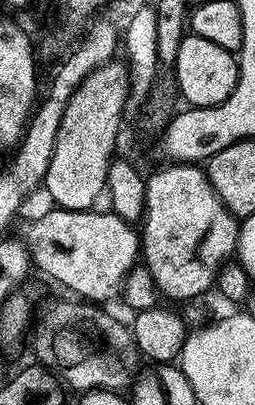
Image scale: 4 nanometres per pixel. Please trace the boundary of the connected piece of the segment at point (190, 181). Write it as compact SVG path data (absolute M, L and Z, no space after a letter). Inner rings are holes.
M166 164L163 170L147 177L146 201L140 219L140 254L145 269L151 274L157 293L170 298L194 298L215 285L218 270L235 253L239 219L224 208L220 196L206 178L206 171L198 164Z

